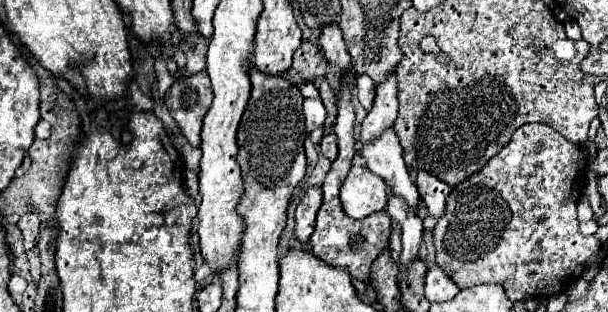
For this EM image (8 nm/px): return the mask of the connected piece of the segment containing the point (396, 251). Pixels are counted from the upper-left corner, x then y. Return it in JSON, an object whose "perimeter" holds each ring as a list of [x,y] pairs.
{"perimeter":[[[393,223],[393,235],[391,235],[391,245],[389,245],[389,249],[391,249],[391,257],[393,257],[393,261],[397,263],[399,261],[399,255],[401,255],[401,237],[399,237],[399,227]]]}

